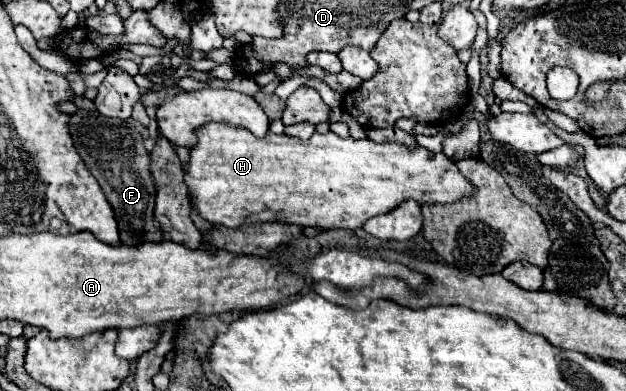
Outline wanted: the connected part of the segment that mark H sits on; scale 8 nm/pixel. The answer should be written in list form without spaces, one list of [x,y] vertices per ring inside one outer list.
[[[215,122],[199,128],[197,138],[197,146],[191,148],[185,184],[189,186],[191,202],[199,214],[207,222],[223,224],[227,228],[239,228],[251,222],[285,222],[297,226],[355,230],[377,214],[393,212],[397,204],[405,200],[415,200],[417,204],[453,204],[471,196],[475,190],[451,158],[443,152],[429,152],[423,146],[407,148],[397,142],[379,144],[369,138],[339,138],[333,132],[315,132],[309,140],[297,140],[285,134],[277,136],[273,132],[265,138],[257,138],[245,128]]]

